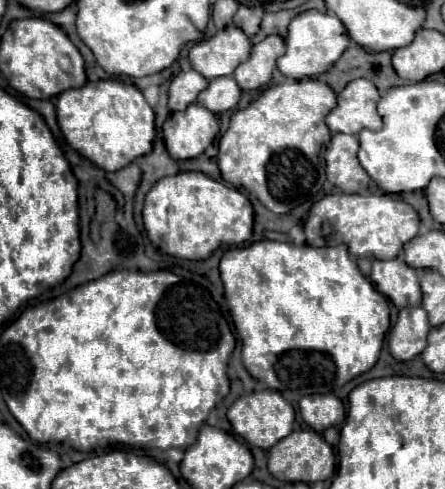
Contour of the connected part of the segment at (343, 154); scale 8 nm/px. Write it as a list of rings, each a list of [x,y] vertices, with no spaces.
[[[335,133],[325,151],[327,179],[343,193],[367,193],[369,175],[357,159],[359,137]]]

